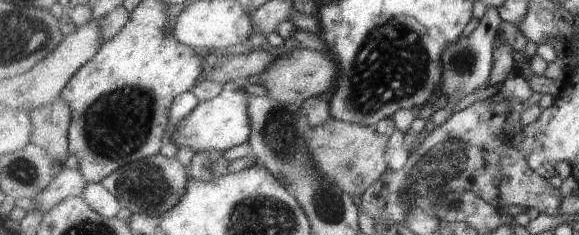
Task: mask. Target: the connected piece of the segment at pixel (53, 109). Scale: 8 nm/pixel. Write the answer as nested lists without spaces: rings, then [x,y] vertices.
[[[59,97],[51,106],[34,110],[31,114],[34,129],[31,144],[49,152],[49,156],[61,166],[69,158],[69,128],[71,126],[71,106]]]

